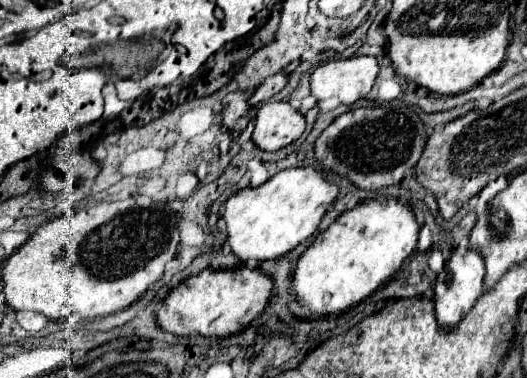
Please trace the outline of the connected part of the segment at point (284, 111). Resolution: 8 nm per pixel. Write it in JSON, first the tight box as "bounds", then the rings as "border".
{"bounds":[252,102,306,152],"border":[[[268,102],[256,114],[252,142],[266,152],[280,150],[306,130],[304,116],[286,102]]]}

